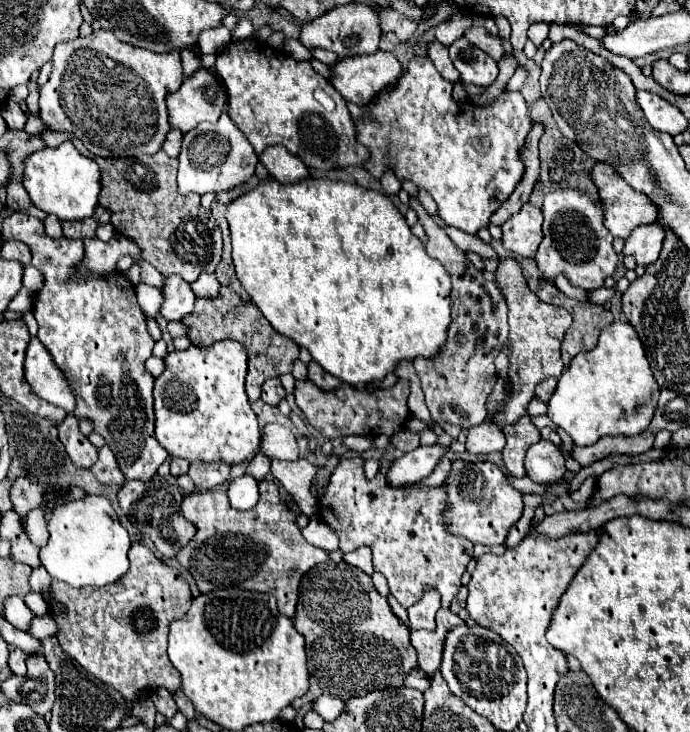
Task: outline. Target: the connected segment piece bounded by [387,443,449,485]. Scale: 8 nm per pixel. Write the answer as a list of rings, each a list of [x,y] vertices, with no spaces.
[[[439,443],[435,445],[419,445],[417,449],[413,449],[411,453],[401,455],[389,469],[389,483],[417,483],[423,477],[427,477],[437,463],[441,461],[441,457],[445,457],[449,451],[449,447],[443,447]]]

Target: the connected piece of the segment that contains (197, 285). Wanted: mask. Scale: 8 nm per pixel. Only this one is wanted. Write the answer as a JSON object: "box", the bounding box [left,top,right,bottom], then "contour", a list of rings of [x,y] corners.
{"box":[191,273,219,297],"contour":[[[201,273],[197,277],[197,281],[191,283],[191,289],[197,297],[217,297],[217,291],[219,291],[219,281],[211,275],[211,273]]]}

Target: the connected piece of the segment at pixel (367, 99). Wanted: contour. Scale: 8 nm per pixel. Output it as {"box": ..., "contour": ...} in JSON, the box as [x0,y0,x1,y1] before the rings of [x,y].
{"box":[331,51,403,107],"contour":[[[377,51],[377,53],[371,53],[371,55],[359,55],[359,57],[347,57],[347,59],[341,59],[337,61],[333,67],[331,67],[331,85],[347,99],[347,101],[353,101],[357,103],[359,107],[365,107],[369,105],[381,91],[393,87],[401,73],[403,73],[403,67],[401,63],[391,55],[391,53],[385,53],[385,51]]]}

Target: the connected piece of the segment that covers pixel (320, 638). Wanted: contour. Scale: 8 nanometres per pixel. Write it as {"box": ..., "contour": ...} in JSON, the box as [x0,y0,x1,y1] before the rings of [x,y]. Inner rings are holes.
{"box":[293,561,417,701],"contour":[[[345,561],[319,563],[301,577],[293,625],[305,637],[307,667],[311,677],[317,679],[327,695],[339,697],[343,701],[357,695],[367,695],[375,689],[401,687],[405,675],[417,667],[417,655],[409,641],[409,629],[391,613],[387,599],[377,593],[371,577],[361,569],[347,565]]]}

